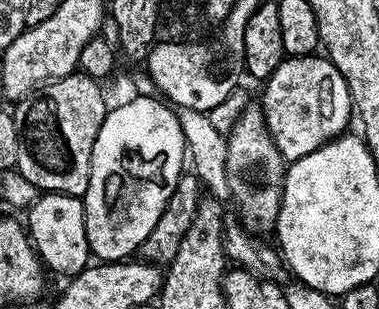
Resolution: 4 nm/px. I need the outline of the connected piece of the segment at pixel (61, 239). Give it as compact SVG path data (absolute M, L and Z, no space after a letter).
M44 192L26 210L28 237L49 271L71 280L90 265L94 255L86 240L86 216L83 197L75 194L53 194Z

